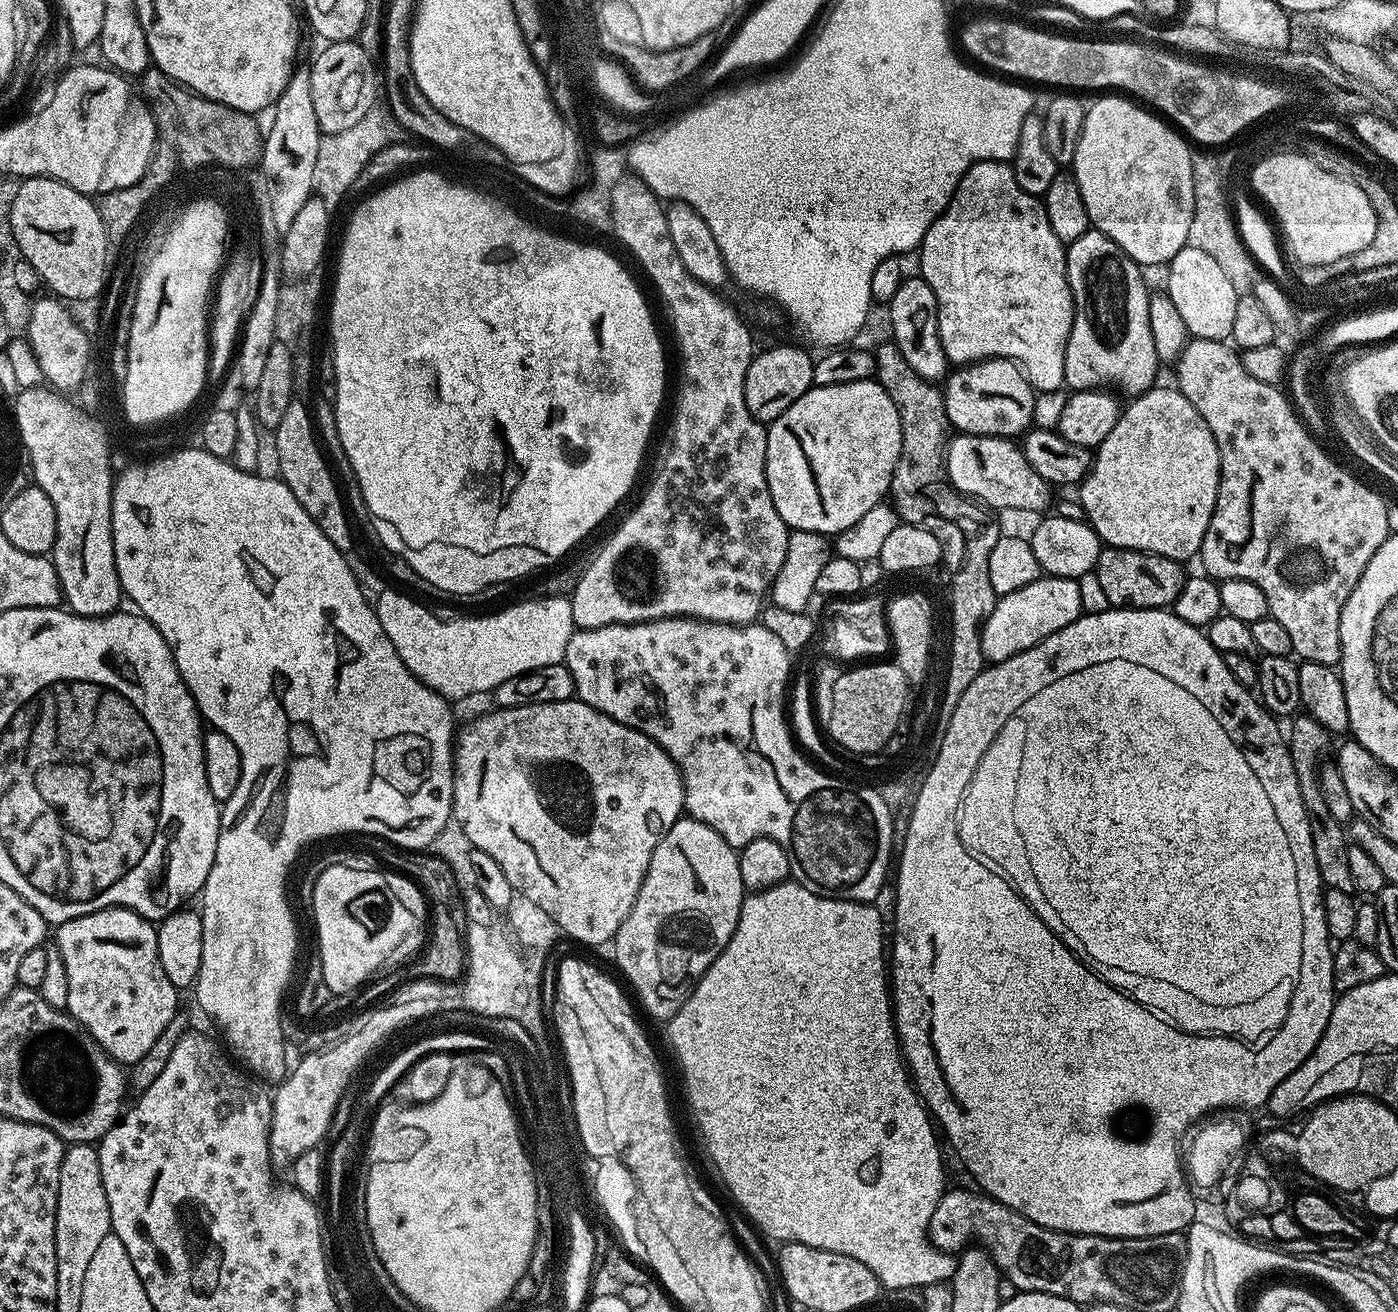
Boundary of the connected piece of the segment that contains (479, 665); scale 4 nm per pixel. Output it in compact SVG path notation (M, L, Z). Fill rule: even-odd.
M392 590L383 592L374 607L386 638L394 642L394 650L398 650L406 670L445 700L455 702L479 692L491 693L506 678L564 662L566 646L574 631L571 599L567 595L545 594L540 598L469 620L439 620L418 601Z

